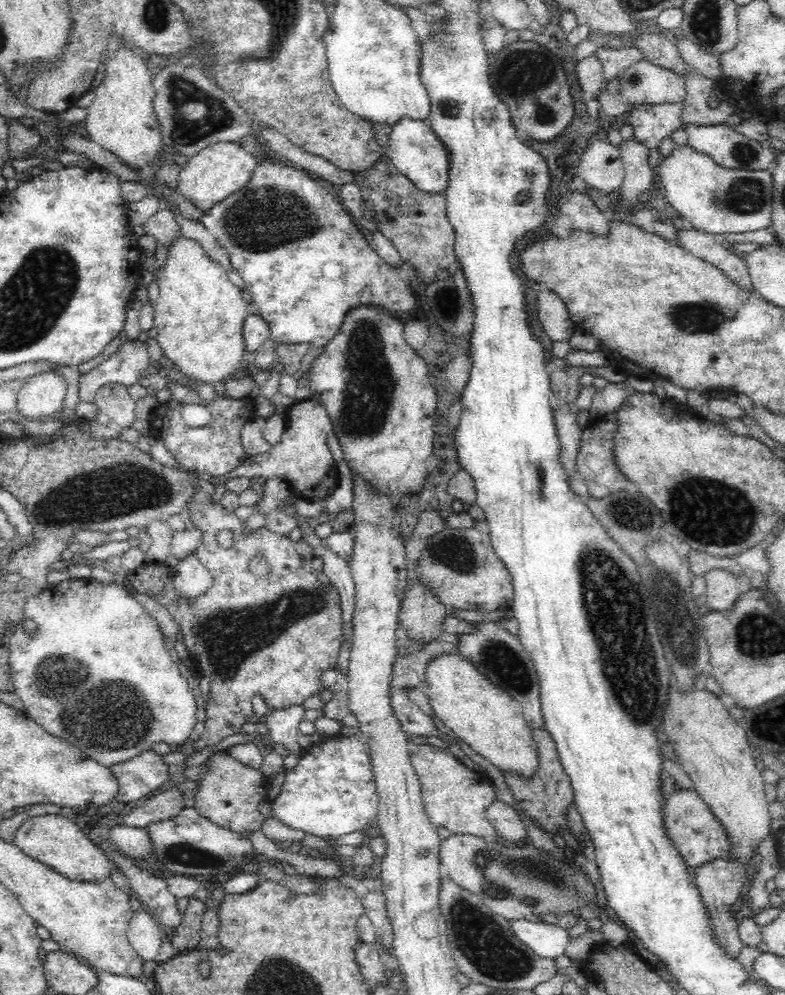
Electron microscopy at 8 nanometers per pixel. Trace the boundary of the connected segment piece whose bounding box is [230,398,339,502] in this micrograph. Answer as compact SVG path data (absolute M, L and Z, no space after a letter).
M314 398L295 402L284 417L284 434L282 438L270 446L268 452L247 457L244 463L235 468L230 474L260 477L264 480L280 478L290 485L290 492L298 499L307 501L327 501L338 488L337 461L328 448L327 438L331 432L331 420L327 410Z

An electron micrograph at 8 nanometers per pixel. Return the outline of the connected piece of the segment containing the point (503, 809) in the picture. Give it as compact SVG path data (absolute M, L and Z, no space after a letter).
M494 800L485 812L488 822L493 825L498 835L505 841L524 843L528 841L524 824L516 815L514 808L503 801Z

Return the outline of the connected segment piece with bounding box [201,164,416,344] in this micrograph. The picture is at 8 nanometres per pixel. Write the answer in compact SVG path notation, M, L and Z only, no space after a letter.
M260 164L251 174L250 182L245 187L233 192L223 201L215 204L210 210L205 211L201 220L204 226L216 237L220 246L226 250L232 268L238 270L238 274L242 277L249 300L252 300L253 304L256 304L258 314L269 324L271 338L276 343L325 343L337 334L346 312L352 310L354 307L370 306L390 312L410 312L410 310L414 310L416 300L414 300L410 284L415 282L414 271L416 269L408 262L402 262L400 265L393 266L383 261L381 256L378 256L378 253L374 252L371 246L368 246L368 240L364 240L364 234L358 232L354 218L343 203L336 201L328 193L328 190L322 187L319 180L316 180L316 178L303 171L292 168L292 166L288 166L287 164Z

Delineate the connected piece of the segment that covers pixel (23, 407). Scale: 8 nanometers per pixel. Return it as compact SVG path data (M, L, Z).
M48 371L29 377L16 394L14 410L27 420L44 420L62 408L66 394L66 381Z

